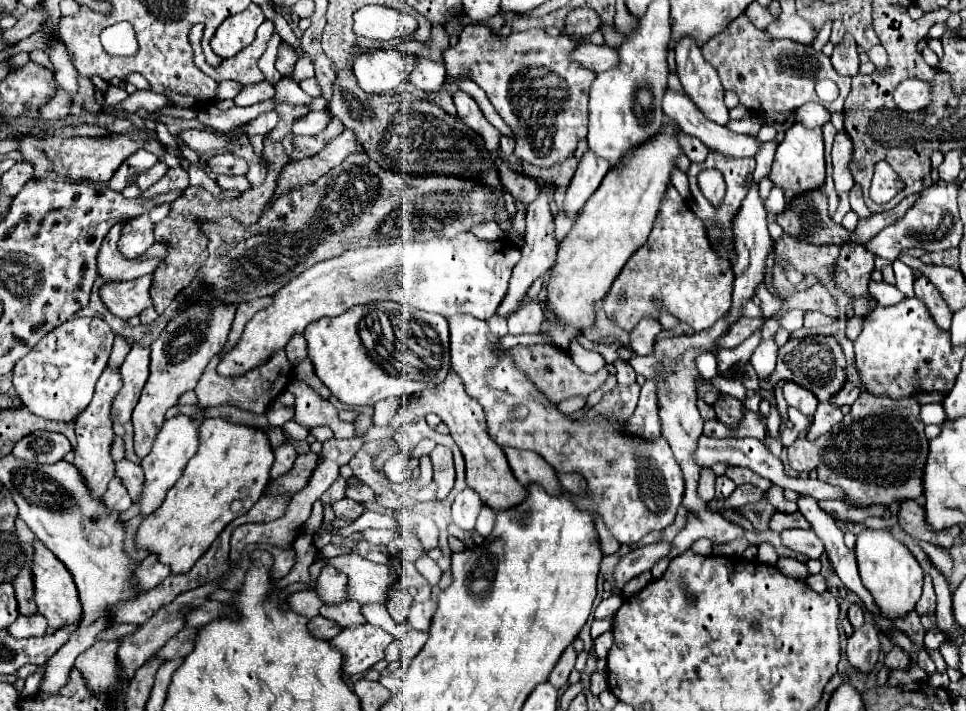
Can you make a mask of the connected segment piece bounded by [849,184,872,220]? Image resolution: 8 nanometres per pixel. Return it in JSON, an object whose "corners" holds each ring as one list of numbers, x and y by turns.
{"corners":[[853,184,853,188,849,190,849,203,852,211,854,211,860,220,869,218,872,213,866,206,861,186,859,184]]}

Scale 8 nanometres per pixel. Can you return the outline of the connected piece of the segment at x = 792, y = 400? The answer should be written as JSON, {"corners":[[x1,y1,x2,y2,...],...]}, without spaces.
{"corners":[[785,382,783,396,785,396,789,406,797,408,805,416,813,416,815,408,817,408,817,398,807,388,801,388,799,384,793,384,793,382]]}

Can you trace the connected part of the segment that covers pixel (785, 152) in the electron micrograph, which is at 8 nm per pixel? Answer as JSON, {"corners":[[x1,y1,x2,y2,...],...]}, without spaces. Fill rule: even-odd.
{"corners":[[793,124,785,132,785,140,779,144,779,148,775,152,775,160,773,160,773,166,771,166,771,172,769,172,769,180,773,182,773,186,783,190,787,204,791,204,791,200,797,198,797,194,805,194,805,192,821,188,823,182,825,182,821,128,807,130,801,124]]}

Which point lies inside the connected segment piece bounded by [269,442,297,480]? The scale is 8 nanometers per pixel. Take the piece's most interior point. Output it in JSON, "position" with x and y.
{"position":[285,455]}

